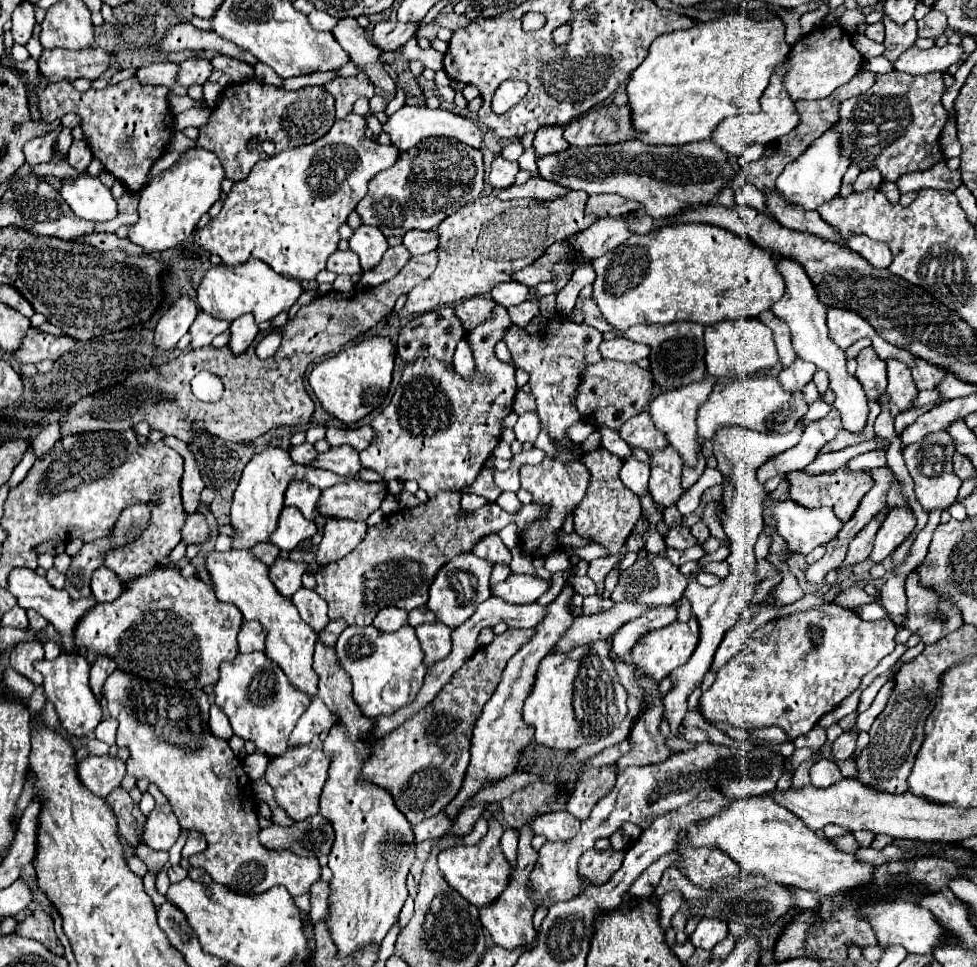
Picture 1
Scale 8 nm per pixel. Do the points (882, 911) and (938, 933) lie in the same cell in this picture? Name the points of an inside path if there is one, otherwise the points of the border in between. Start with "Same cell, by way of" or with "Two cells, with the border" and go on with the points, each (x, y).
Same cell, by way of (907, 930)

